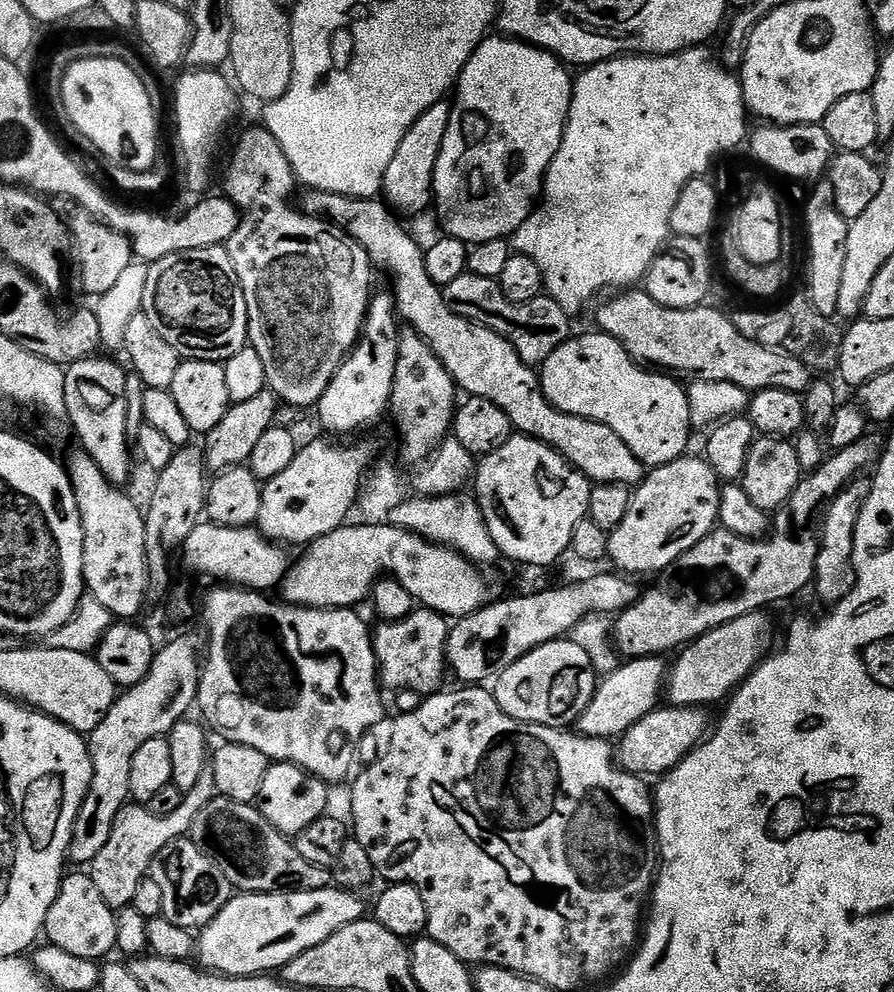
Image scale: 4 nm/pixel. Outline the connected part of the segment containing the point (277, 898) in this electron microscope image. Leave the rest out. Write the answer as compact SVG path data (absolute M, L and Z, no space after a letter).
M329 886L322 890L309 892L254 892L236 894L226 906L206 925L198 936L198 961L201 969L215 972L221 976L259 976L272 974L284 969L291 960L298 958L306 950L326 942L330 934L342 930L342 926L350 926L350 922L365 919L364 904L360 901L359 891Z

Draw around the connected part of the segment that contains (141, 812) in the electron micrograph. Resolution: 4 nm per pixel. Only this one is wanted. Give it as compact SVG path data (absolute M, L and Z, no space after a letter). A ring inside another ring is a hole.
M210 766L202 770L198 786L184 793L182 806L178 806L178 810L173 810L170 814L150 814L147 806L135 802L129 802L122 810L118 810L118 818L114 818L114 830L110 830L110 839L90 865L94 886L98 886L102 898L106 898L111 908L119 910L131 905L138 886L149 879L152 863L154 858L158 858L162 846L170 846L170 842L187 837L202 806L206 806L206 802L213 800L217 794L214 770Z

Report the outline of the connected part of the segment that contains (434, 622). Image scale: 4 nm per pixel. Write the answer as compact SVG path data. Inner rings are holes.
M423 606L406 618L377 623L372 632L378 679L385 689L417 691L421 698L441 691L448 663L449 621L441 614Z

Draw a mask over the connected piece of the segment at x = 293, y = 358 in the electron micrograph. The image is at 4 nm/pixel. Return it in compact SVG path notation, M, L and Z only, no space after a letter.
M263 126L248 128L240 136L240 141L236 144L236 149L232 152L232 157L228 160L228 169L224 172L223 195L232 201L232 204L243 213L238 230L227 242L227 250L230 254L230 262L234 262L234 270L238 274L238 282L244 291L246 298L246 310L248 311L248 344L254 350L258 350L258 358L262 358L262 367L266 369L266 388L276 395L277 401L281 405L296 407L301 410L308 410L308 407L319 405L322 394L326 386L330 386L330 378L338 370L338 366L344 361L352 347L356 345L356 340L360 336L360 327L364 324L364 316L368 312L368 302L374 295L372 288L372 275L374 269L372 263L368 261L368 252L354 242L354 238L347 232L337 228L335 224L319 217L310 216L299 207L287 204L291 198L292 191L298 188L298 181L286 154L282 154L282 146L278 146L278 140L274 134L270 134Z

